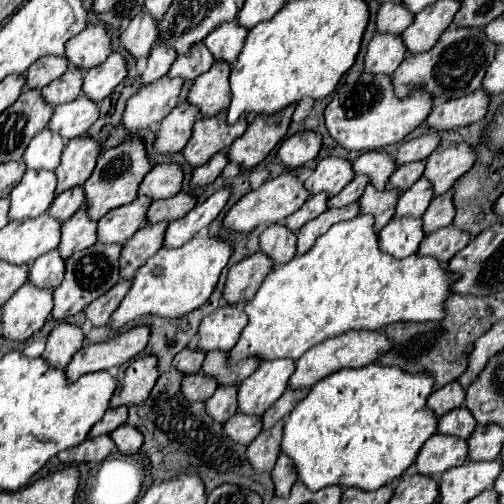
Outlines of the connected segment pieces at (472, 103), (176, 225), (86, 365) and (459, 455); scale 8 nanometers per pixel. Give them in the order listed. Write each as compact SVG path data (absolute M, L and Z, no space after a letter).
M480 88L462 98L434 106L426 124L438 132L468 126L472 122L482 120L488 112L488 106L490 106L490 94L484 88Z
M222 186L200 206L196 204L186 216L174 220L166 230L164 246L178 248L182 244L186 244L190 238L194 238L202 228L206 228L220 214L220 210L228 202L230 194L232 194L232 186Z
M134 326L126 330L124 334L116 334L114 338L106 342L82 346L66 368L68 380L74 382L82 374L110 370L112 366L126 364L128 360L132 360L136 354L140 354L146 348L148 338L150 338L148 326Z
M434 434L422 446L416 458L416 470L428 476L442 476L452 466L464 464L468 458L468 442L450 434Z

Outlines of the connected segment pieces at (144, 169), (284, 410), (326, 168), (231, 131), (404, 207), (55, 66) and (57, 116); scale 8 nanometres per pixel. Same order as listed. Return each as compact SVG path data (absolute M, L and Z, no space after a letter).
M134 134L126 136L116 148L104 150L98 158L98 164L92 176L84 182L86 206L88 206L88 214L92 216L92 220L100 220L112 208L134 202L138 198L138 186L148 172L150 172L150 160L146 154L144 140L140 136L134 136Z
M298 388L298 390L286 390L278 400L276 404L272 404L272 408L268 408L268 412L264 414L264 428L272 428L278 420L282 420L284 416L288 416L292 412L292 408L304 400L308 396L310 388Z
M322 158L314 174L306 180L306 188L310 194L328 192L330 196L336 196L352 178L354 178L354 170L350 160Z
M224 110L216 116L196 120L192 138L184 148L186 162L194 168L206 164L216 152L228 148L236 138L240 138L246 126L248 126L248 116L240 116L240 122L228 124Z
M420 178L412 188L408 188L396 206L396 214L398 216L422 216L428 208L428 204L434 198L434 190L432 184L428 182L428 178Z
M44 56L40 60L36 60L36 64L32 64L32 68L28 68L26 78L28 78L28 86L30 88L44 88L46 84L50 84L52 80L60 78L64 72L68 70L68 58L66 56Z
M82 94L72 102L56 106L48 126L64 140L72 140L84 136L88 128L98 120L98 116L100 116L98 104L90 100L86 94Z

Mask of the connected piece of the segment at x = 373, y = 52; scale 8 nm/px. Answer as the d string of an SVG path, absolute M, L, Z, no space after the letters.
M376 32L368 44L364 72L372 74L394 74L394 70L406 58L406 46L402 36L394 36L390 32Z

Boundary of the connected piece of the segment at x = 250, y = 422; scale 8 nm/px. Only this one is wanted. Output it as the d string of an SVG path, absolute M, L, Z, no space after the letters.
M236 412L226 424L224 430L228 432L228 436L240 444L250 444L262 430L262 416L254 416L254 414L242 414Z

